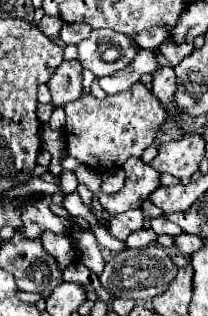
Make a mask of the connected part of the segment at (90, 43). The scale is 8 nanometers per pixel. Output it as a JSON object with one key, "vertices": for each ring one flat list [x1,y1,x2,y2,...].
{"vertices":[[94,29,88,39,78,43,80,65,94,75,112,75,126,69,136,57,138,45,112,29]]}

